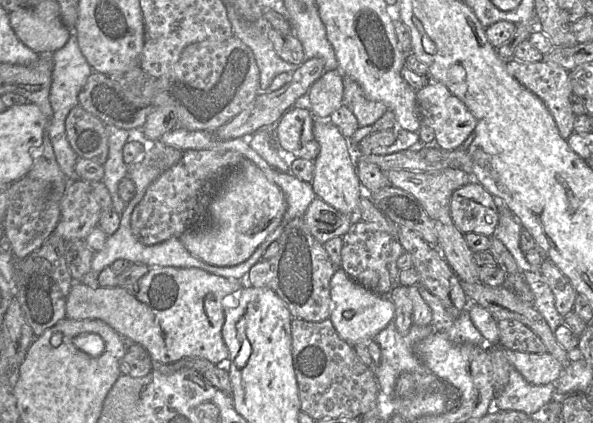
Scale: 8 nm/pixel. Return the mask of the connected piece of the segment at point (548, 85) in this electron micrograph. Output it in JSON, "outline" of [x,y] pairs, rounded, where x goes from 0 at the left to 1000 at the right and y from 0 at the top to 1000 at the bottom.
{"outline":[[[862,137],[853,144],[855,170],[865,180],[877,199],[907,227],[921,248],[933,274],[944,319],[958,329],[968,312],[970,272],[961,246],[961,229],[966,222],[961,196],[961,168],[921,142],[909,147],[885,149]]]}

